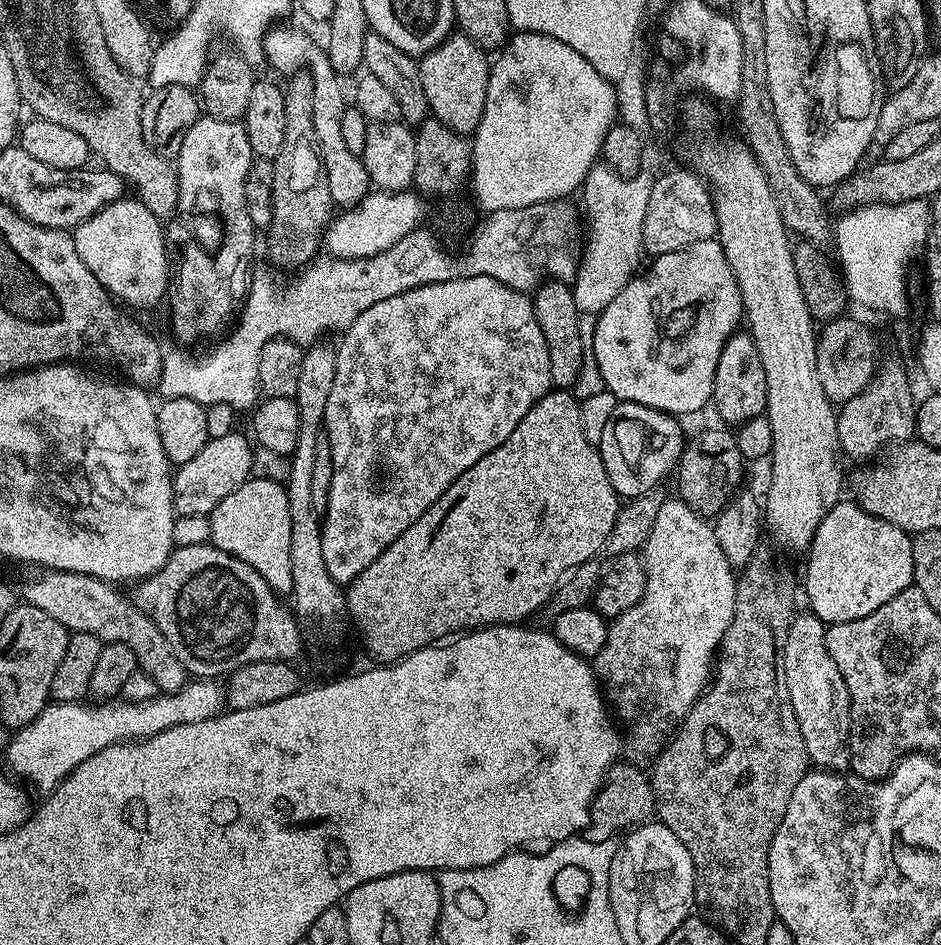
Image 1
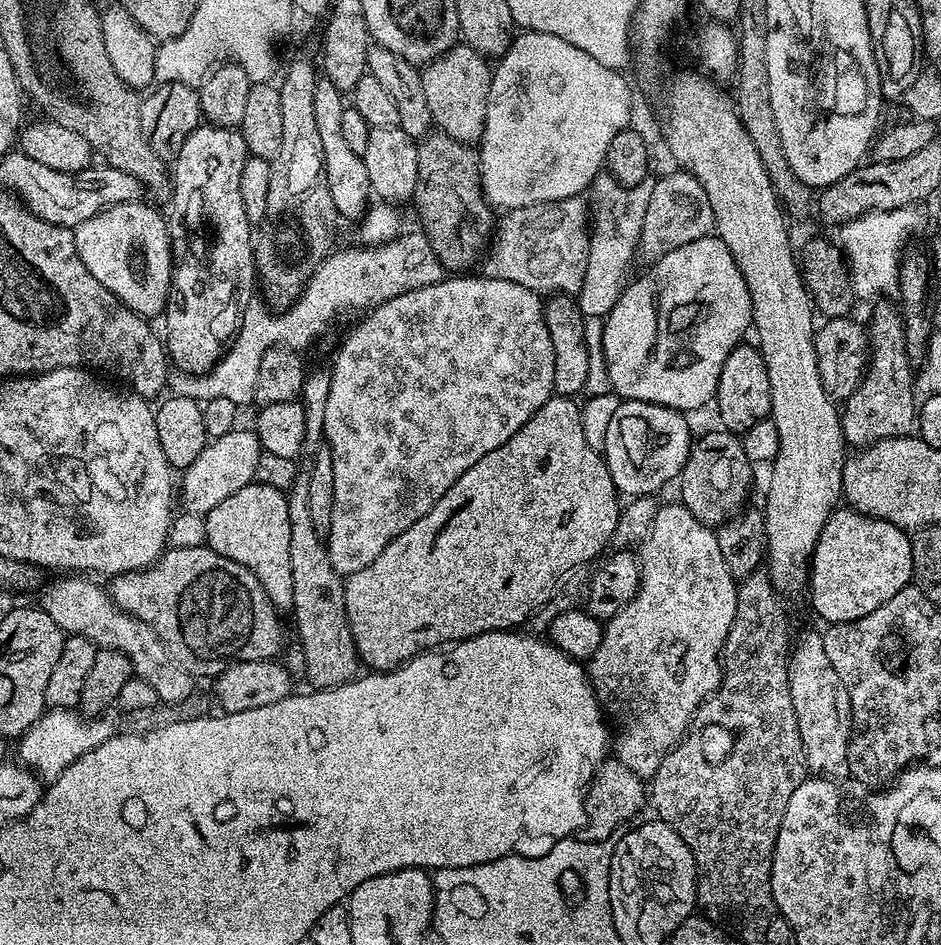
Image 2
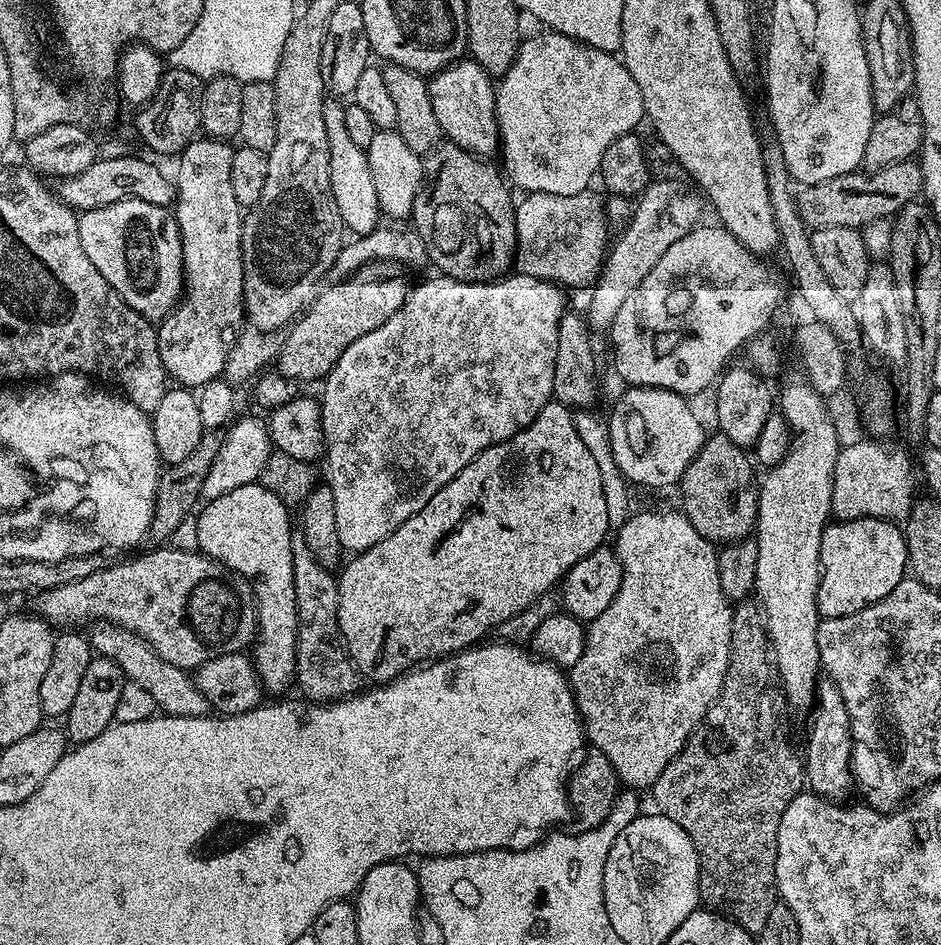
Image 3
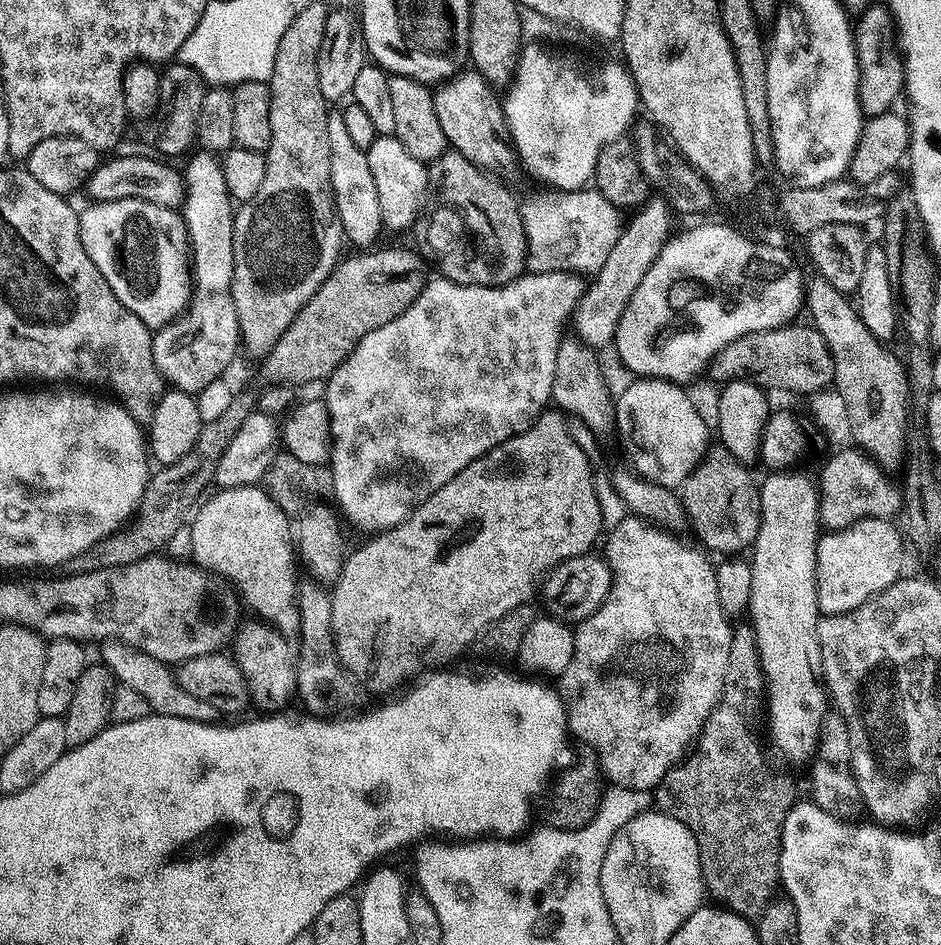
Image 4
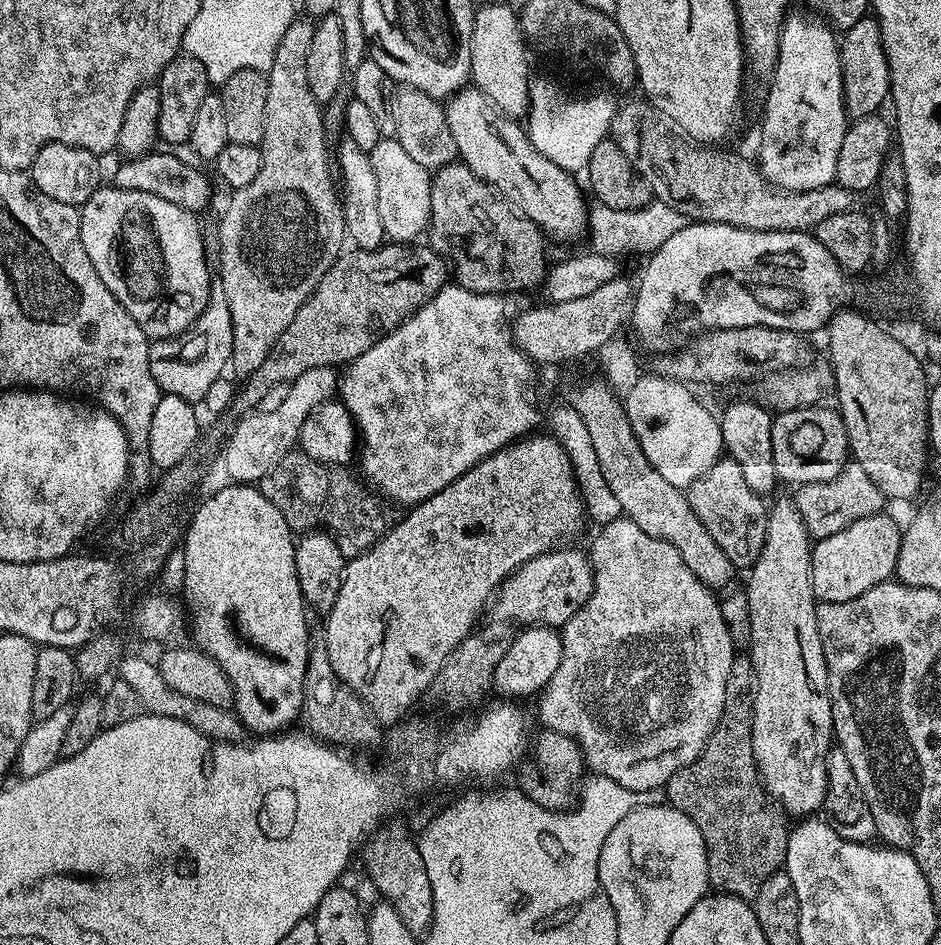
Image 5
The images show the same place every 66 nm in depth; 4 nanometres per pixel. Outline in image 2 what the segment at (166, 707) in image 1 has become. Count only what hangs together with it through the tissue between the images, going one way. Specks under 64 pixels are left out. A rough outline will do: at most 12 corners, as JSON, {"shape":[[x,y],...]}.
{"shape":[[54,708],[19,737],[18,760],[59,778],[106,742],[108,718]]}

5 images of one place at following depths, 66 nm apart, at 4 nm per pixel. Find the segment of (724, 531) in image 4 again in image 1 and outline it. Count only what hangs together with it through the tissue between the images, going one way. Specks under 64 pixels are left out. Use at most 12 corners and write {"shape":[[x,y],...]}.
{"shape":[[708,428],[685,443],[679,499],[714,518],[741,487],[735,435]]}

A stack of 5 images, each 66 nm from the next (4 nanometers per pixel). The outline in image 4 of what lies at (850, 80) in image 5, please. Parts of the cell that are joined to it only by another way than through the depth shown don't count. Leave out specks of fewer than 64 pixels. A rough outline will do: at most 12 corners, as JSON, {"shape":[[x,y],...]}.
{"shape":[[873,2],[854,24],[865,117],[893,111],[904,62],[892,15]]}

